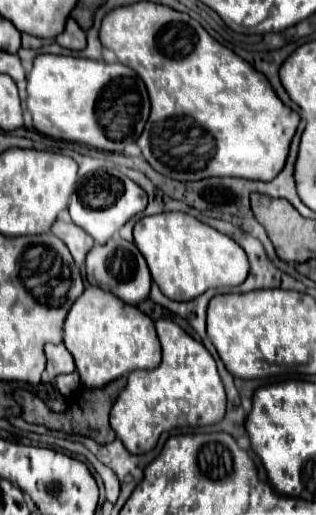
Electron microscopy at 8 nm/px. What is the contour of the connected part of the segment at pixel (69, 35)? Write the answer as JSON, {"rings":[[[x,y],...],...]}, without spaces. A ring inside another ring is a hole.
{"rings":[[[70,17],[68,23],[66,23],[66,29],[62,35],[56,37],[56,43],[60,43],[62,47],[66,49],[72,49],[72,51],[82,51],[86,47],[86,33],[78,27],[78,23]]]}

